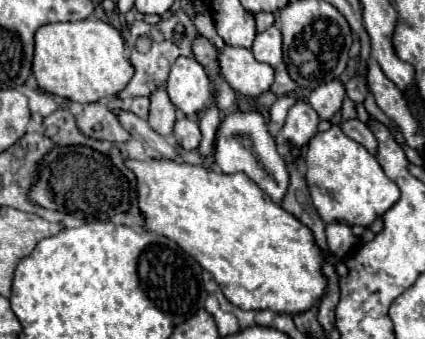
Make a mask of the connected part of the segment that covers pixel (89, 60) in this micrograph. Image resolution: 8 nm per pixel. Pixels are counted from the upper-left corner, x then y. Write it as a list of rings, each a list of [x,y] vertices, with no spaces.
[[[82,19],[72,23],[48,23],[36,31],[36,51],[32,73],[46,93],[76,103],[94,103],[102,97],[118,95],[132,79],[132,63],[126,57],[126,45],[116,27],[100,19]]]

